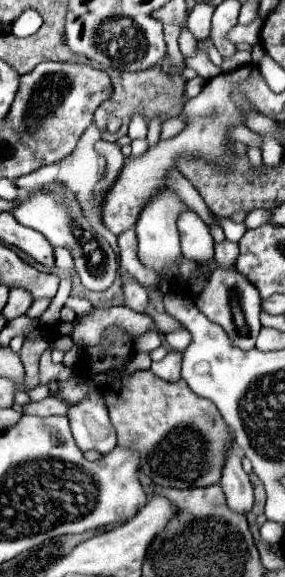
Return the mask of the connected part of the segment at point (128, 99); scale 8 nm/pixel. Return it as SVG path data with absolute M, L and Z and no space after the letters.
M152 67L138 73L122 73L122 81L114 81L114 93L112 97L104 101L96 113L94 113L94 123L98 125L98 129L102 131L102 139L106 141L118 141L120 137L128 132L128 121L134 113L138 111L148 111L150 119L156 115L168 115L168 117L176 117L182 113L182 89L186 79L182 79L178 73L170 75L170 73L162 73L160 69Z

